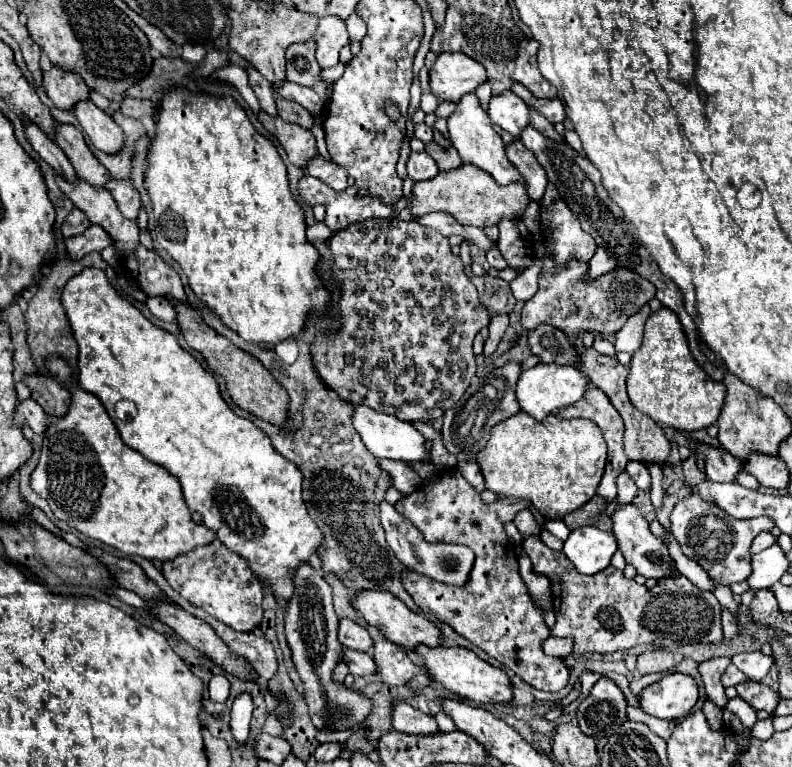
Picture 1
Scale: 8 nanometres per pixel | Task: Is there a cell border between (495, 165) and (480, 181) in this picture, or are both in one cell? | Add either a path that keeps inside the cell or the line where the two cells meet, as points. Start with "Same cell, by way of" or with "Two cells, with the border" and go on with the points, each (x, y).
Two cells, with the border (464, 163), (472, 164), (488, 172), (492, 179), (496, 180), (496, 183), (502, 185), (524, 183)

